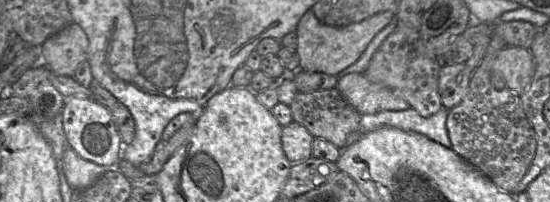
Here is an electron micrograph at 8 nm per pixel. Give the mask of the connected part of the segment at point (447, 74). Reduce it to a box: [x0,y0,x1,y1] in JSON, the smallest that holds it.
[438,63,472,110]

